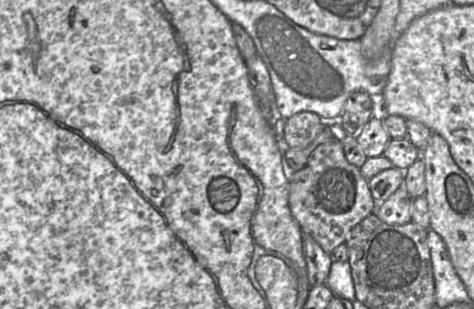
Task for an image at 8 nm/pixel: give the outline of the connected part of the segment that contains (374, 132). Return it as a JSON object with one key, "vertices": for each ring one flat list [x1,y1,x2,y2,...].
{"vertices":[[378,104,378,114,372,116,356,135,358,145,367,158,383,155,391,139,383,124,383,114,385,113]]}

